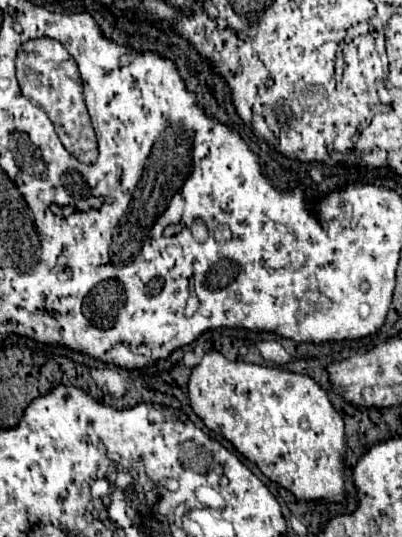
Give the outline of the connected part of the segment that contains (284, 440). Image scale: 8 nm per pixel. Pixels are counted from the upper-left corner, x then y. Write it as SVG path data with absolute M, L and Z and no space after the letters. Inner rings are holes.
M209 350L201 358L199 366L195 366L191 372L189 402L193 412L203 420L209 430L227 438L247 460L257 464L257 468L267 478L291 490L297 498L329 502L343 500L345 438L339 422L339 412L331 410L327 394L323 394L323 390L309 376L297 376L293 372L261 368L245 362L229 362L217 350Z

